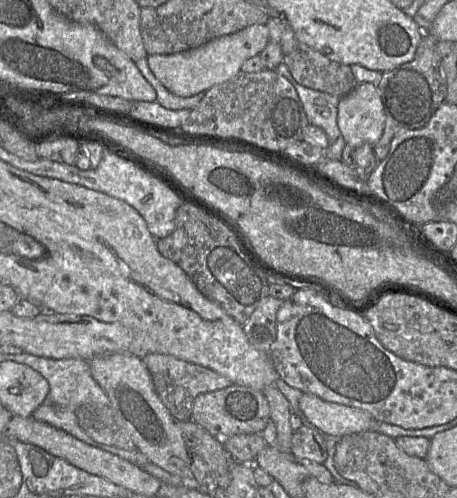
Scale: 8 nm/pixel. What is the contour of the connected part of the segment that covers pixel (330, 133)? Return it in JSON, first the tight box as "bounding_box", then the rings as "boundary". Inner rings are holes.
{"bounding_box":[275,63,341,142],"boundary":[[[284,63],[279,64],[275,70],[294,86],[309,123],[323,129],[329,142],[334,142],[341,135],[337,124],[338,104],[341,97],[297,83]]]}

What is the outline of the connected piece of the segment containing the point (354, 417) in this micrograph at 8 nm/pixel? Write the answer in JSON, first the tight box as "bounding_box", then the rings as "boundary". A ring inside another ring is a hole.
{"bounding_box":[299,393,384,437],"boundary":[[[303,393],[299,400],[299,407],[303,415],[305,416],[306,420],[315,427],[317,430],[319,430],[322,434],[342,437],[344,435],[353,434],[353,433],[359,433],[364,431],[376,431],[376,424],[377,423],[384,423],[384,422],[377,422],[372,415],[364,410],[336,404],[332,402],[327,402],[318,396],[311,394],[311,393]]]}

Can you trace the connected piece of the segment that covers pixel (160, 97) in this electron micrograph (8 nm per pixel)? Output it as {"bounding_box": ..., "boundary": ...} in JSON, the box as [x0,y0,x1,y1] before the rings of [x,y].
{"bounding_box":[136,58,206,110],"boundary":[[[141,58],[136,61],[136,65],[144,78],[155,89],[157,96],[156,101],[164,108],[170,110],[181,110],[195,108],[203,99],[206,91],[202,91],[194,96],[180,97],[171,93],[153,74],[148,66],[147,58]]]}

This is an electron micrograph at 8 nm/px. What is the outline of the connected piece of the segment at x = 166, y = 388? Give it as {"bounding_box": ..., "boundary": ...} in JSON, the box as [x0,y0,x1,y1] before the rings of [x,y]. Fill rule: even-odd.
{"bounding_box":[142,353,233,421],"boundary":[[[153,353],[143,357],[142,361],[152,377],[160,400],[176,421],[191,420],[193,403],[198,395],[224,389],[233,384],[229,379],[211,369],[174,356]]]}

